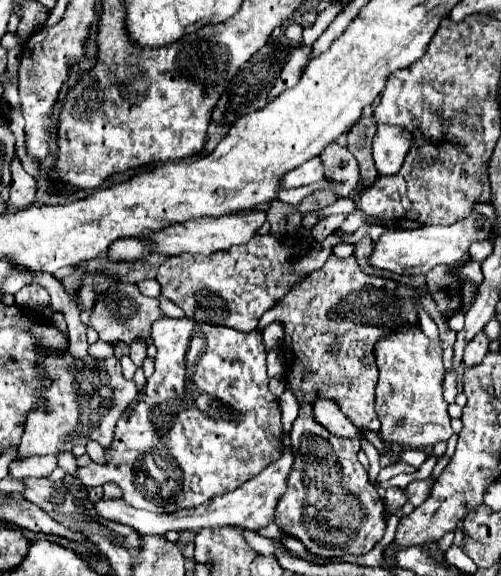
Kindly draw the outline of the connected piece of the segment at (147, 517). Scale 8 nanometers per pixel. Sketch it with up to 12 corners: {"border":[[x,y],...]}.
{"border":[[292,451],[236,491],[158,515],[122,499],[96,503],[106,519],[144,535],[274,521]]}

